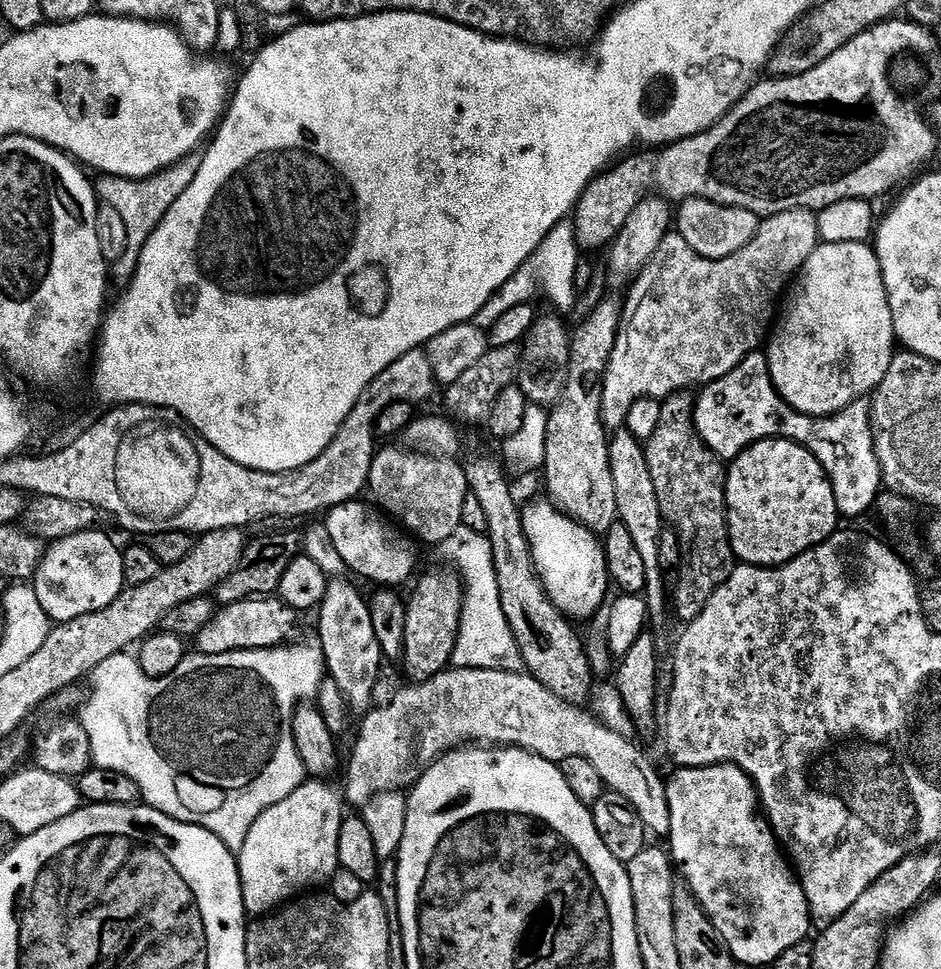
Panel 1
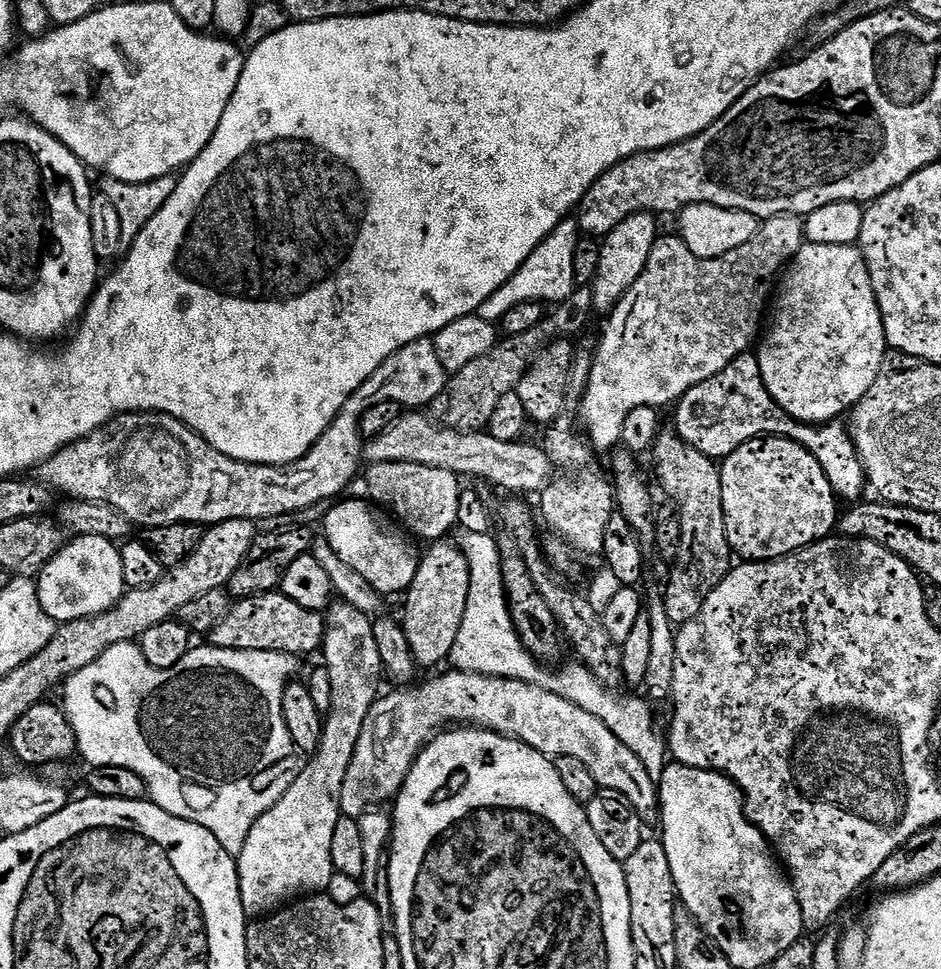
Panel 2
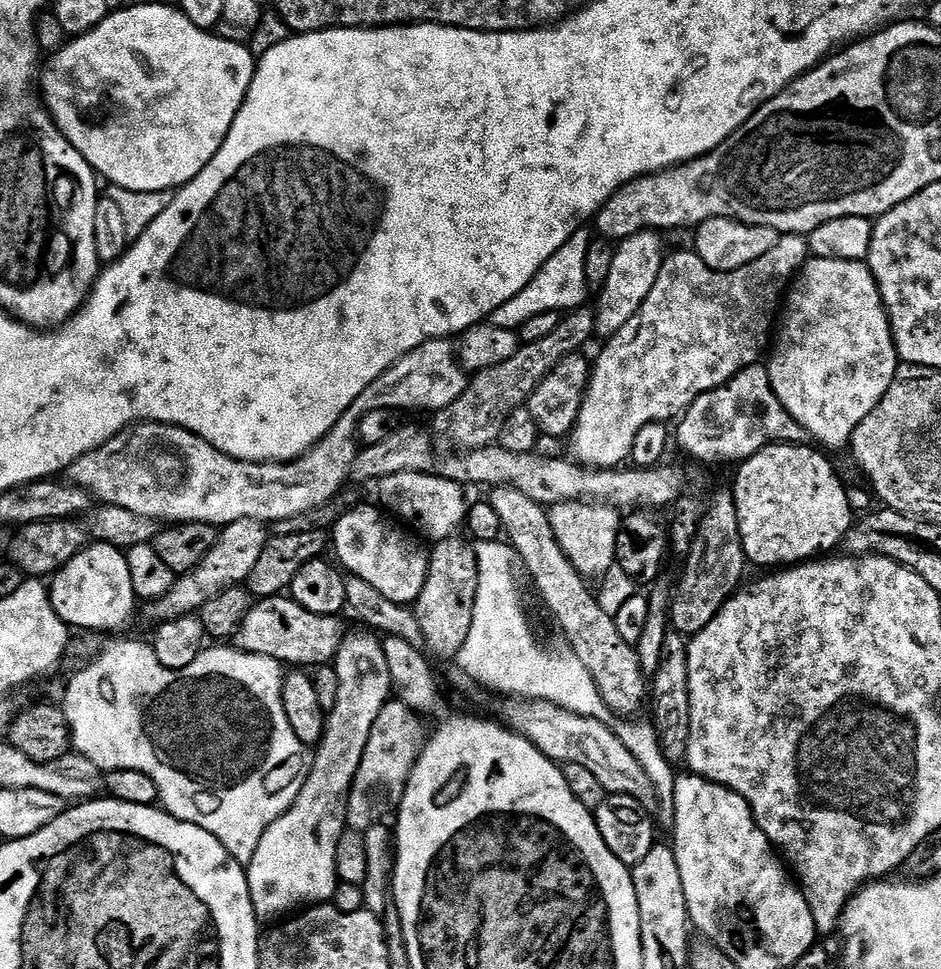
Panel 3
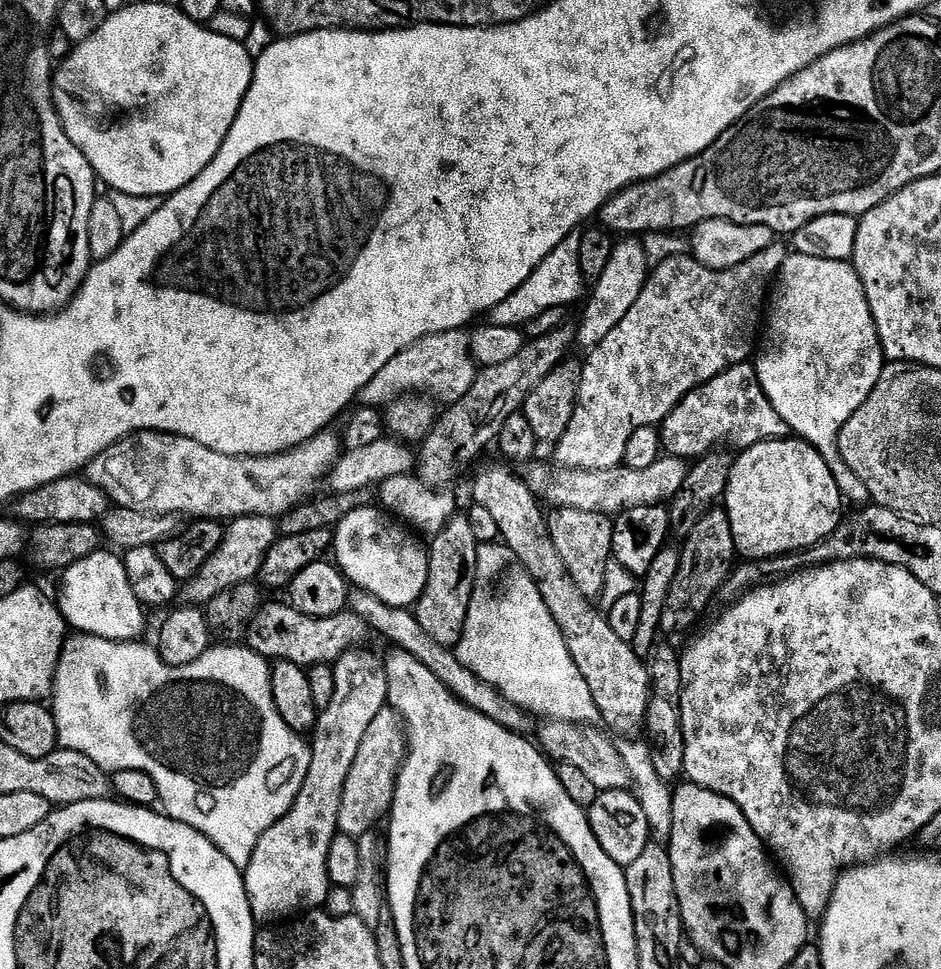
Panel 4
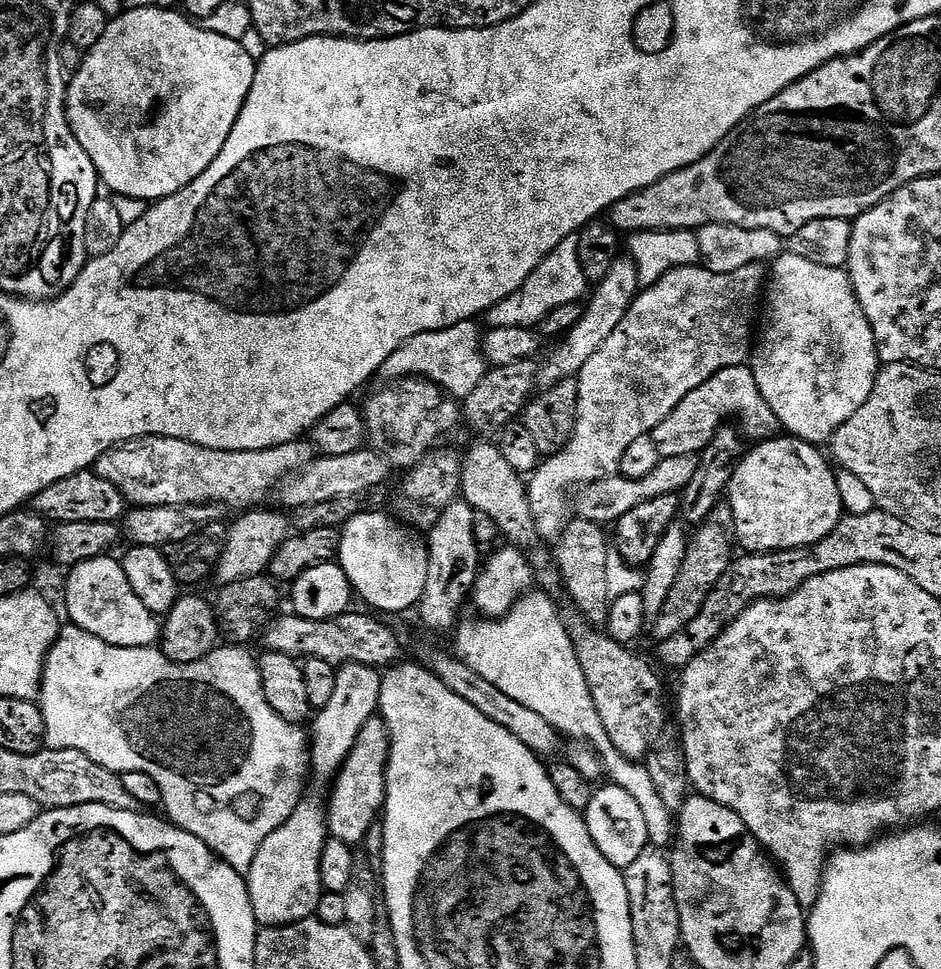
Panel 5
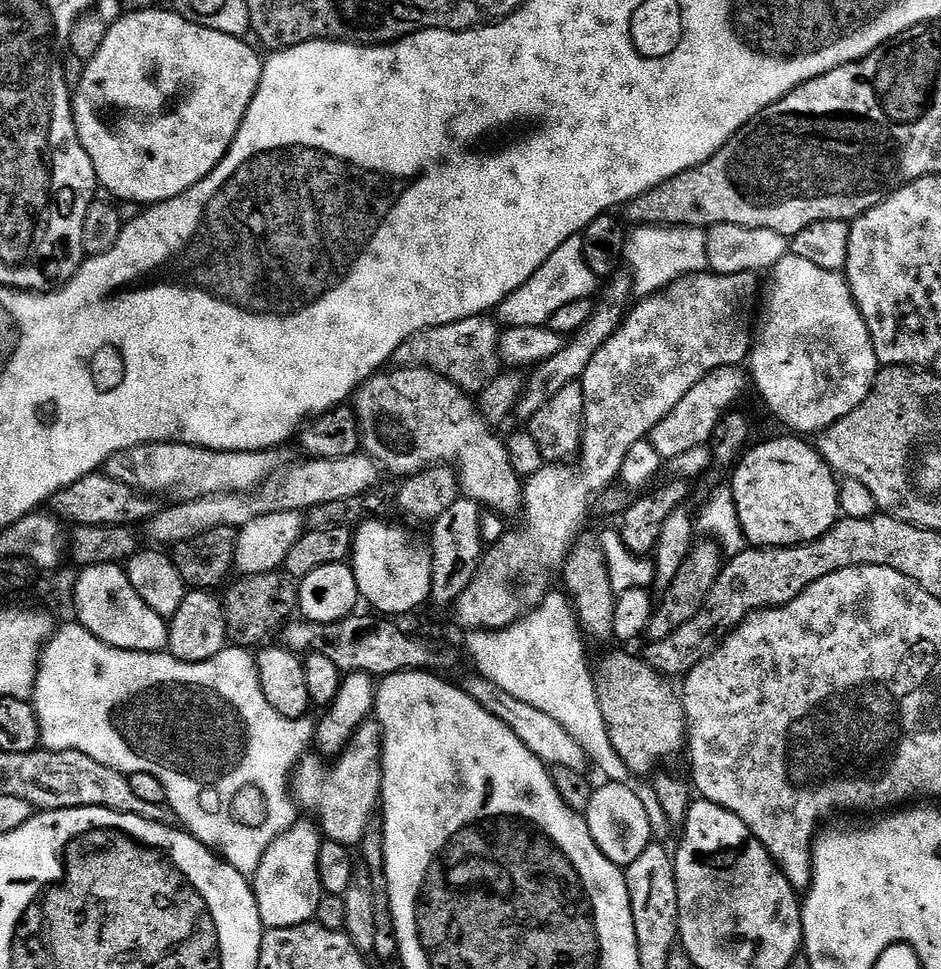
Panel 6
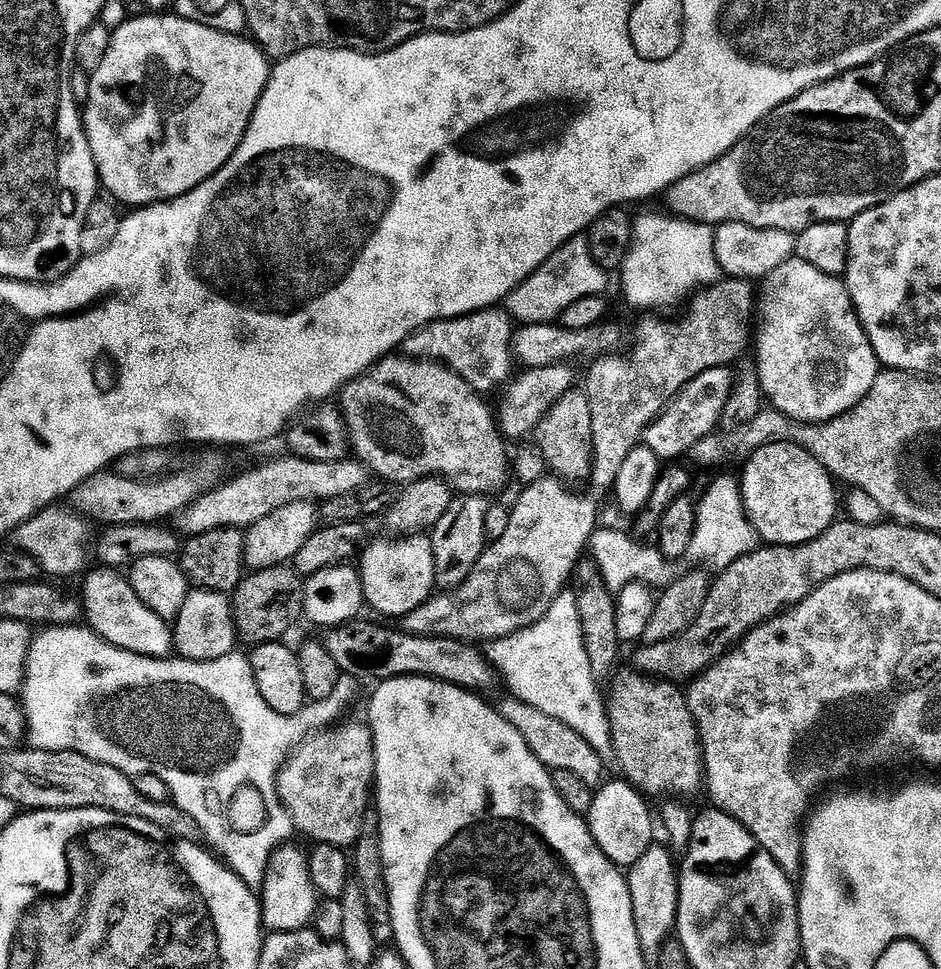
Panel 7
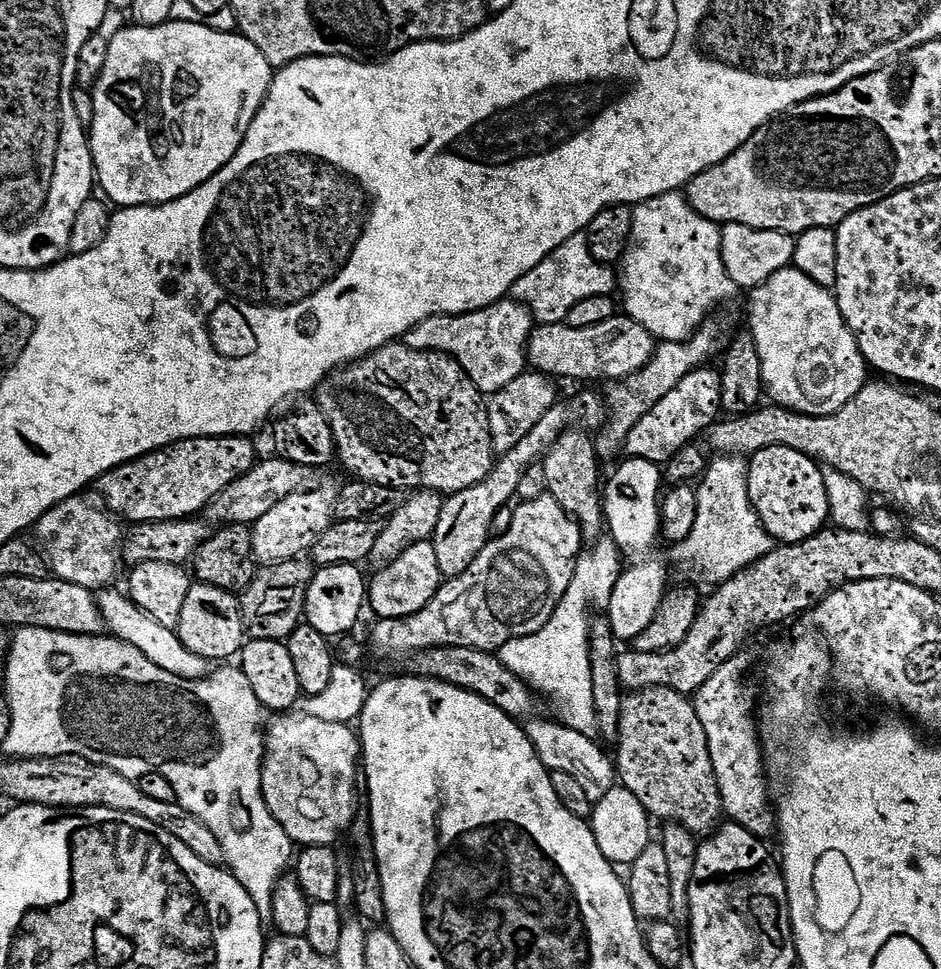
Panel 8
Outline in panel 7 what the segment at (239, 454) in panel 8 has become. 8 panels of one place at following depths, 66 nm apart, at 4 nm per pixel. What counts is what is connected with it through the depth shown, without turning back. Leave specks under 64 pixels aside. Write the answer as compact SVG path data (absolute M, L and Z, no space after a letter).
M219 451L205 452L208 453L201 460L196 460L177 472L168 472L157 480L140 481L136 476L126 476L116 470L95 472L70 493L71 507L89 521L97 520L103 526L159 524L167 521L176 517L184 508L189 508L202 493L224 483L224 460L216 453Z

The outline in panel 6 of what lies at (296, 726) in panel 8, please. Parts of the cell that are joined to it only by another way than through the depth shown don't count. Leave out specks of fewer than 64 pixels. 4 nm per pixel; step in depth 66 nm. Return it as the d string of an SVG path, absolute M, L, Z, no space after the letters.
M369 718L357 728L348 747L339 753L336 765L320 780L319 755L305 755L296 765L290 780L294 800L301 809L304 808L318 821L318 828L327 839L347 844L359 845L364 837L370 818L377 811L382 800L380 787L384 781L382 767L382 733L375 719Z

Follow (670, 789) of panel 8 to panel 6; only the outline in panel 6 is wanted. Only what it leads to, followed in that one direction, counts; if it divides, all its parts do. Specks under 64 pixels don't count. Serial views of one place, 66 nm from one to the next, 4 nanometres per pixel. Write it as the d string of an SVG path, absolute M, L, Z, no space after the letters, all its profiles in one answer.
M612 652L601 664L600 670L595 671L594 679L610 742L633 777L651 777L657 771L655 768L660 760L685 747L684 701L681 693L672 689L673 681L669 677L655 672L639 655Z

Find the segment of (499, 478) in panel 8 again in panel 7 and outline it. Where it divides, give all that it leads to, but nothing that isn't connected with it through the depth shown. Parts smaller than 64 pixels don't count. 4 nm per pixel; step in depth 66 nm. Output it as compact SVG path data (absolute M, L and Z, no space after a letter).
M460 494L453 499L450 510L442 514L442 518L432 529L432 549L434 550L434 574L436 588L455 590L474 570L478 558L484 552L486 539L484 531L488 528L488 504L483 495Z

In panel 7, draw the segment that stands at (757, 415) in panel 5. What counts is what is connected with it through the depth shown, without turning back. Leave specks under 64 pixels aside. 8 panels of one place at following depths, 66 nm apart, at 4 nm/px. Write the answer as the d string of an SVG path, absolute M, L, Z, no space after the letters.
M728 366L711 368L702 374L698 374L698 378L694 378L690 381L690 383L646 426L642 437L643 447L648 448L664 462L675 461L672 460L675 456L687 457L695 444L702 442L702 438L713 435L713 433L717 431L716 423L718 425L721 423L724 415L724 407L726 406L726 398L730 396L733 379L733 369Z

